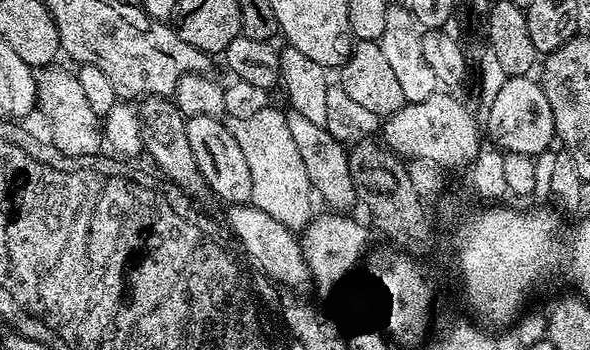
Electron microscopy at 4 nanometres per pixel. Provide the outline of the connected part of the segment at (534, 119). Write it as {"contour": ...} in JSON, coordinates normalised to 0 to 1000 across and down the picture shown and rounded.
{"contour":[[[861,220],[825,320],[829,320],[829,371],[853,423],[851,431],[858,437],[883,437],[905,449],[920,429],[932,426],[939,409],[942,377],[939,337],[934,329],[934,297],[915,237],[902,220]]]}

